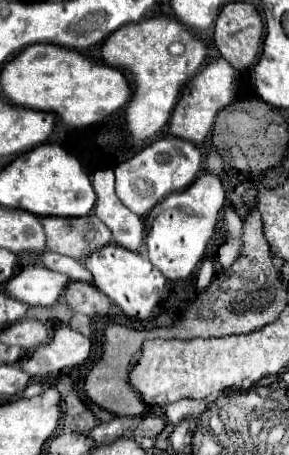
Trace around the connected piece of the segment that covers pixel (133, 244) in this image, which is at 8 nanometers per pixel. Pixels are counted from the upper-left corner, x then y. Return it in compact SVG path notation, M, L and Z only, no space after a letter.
M97 170L93 174L93 188L97 194L95 214L111 230L113 242L133 252L139 250L143 242L143 218L133 214L117 198L113 188L113 170Z

